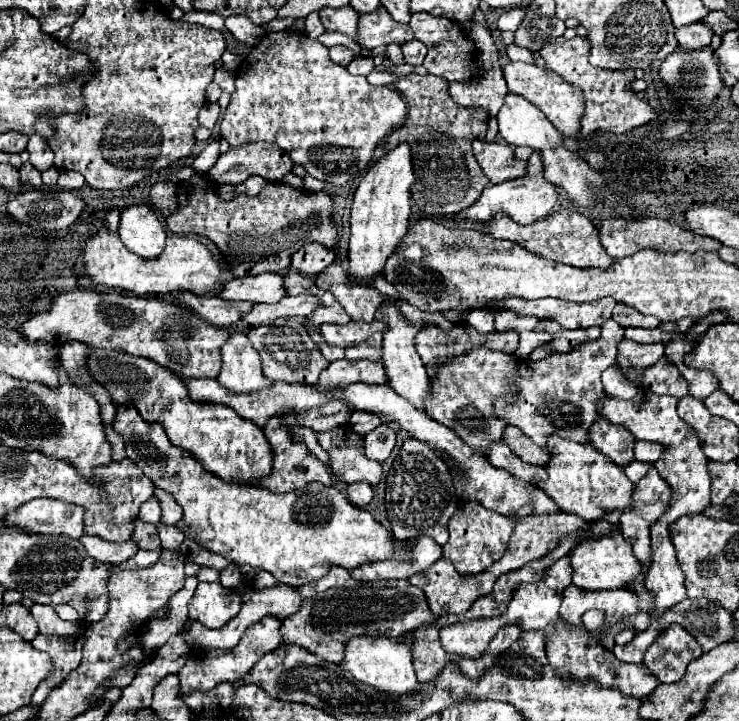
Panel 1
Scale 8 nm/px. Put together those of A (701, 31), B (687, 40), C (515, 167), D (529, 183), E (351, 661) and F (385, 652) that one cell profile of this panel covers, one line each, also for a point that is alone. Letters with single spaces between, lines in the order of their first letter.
A B
C
D
E F

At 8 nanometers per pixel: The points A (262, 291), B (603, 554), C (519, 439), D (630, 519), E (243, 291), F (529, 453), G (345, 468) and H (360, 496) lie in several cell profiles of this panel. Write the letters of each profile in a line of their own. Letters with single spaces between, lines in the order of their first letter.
A E
B
C F
D
G
H

